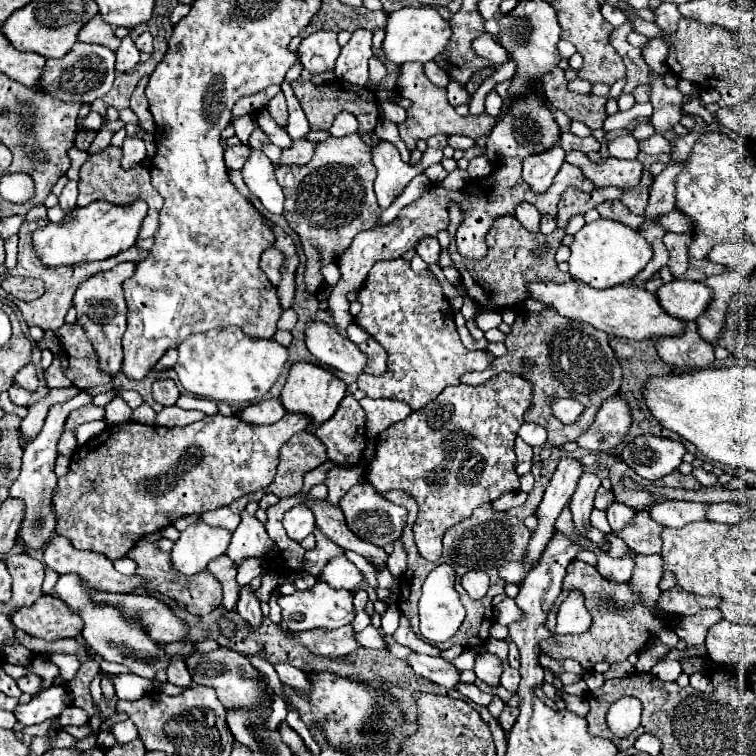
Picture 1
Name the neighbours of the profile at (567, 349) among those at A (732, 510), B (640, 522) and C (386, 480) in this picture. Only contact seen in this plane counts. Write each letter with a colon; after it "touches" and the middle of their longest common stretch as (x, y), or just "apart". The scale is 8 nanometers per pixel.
A: apart
B: apart
C: touches (515, 373)

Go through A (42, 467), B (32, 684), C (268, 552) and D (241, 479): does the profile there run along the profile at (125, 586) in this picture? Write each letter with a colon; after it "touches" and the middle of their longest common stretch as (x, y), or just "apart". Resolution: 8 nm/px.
A: touches (48, 541)
B: apart
C: apart
D: touches (83, 549)

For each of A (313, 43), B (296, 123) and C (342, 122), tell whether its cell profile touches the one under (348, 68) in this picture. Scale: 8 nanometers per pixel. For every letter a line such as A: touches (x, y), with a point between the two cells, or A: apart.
A: touches (337, 58)
B: apart
C: apart

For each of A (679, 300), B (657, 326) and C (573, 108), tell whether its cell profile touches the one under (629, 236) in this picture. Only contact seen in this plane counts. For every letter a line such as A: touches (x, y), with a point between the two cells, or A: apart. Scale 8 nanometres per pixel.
A: apart
B: touches (599, 288)
C: apart

